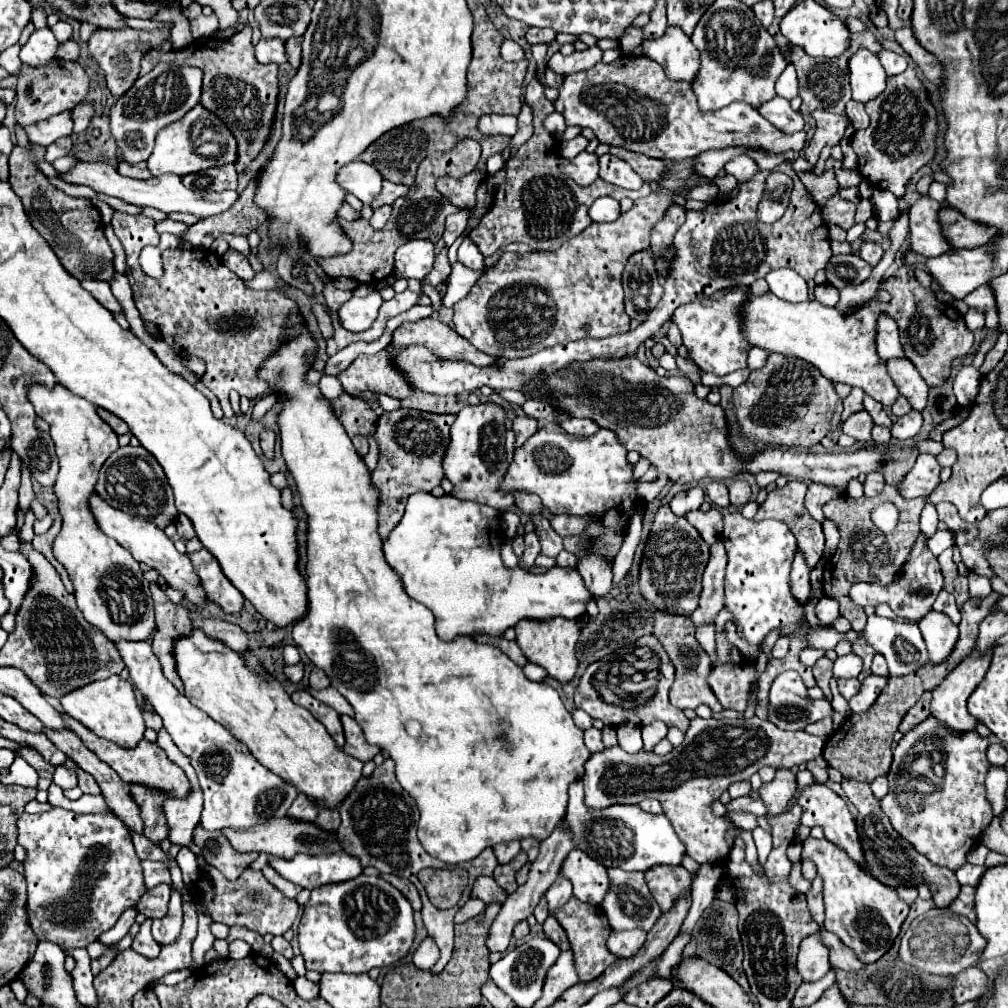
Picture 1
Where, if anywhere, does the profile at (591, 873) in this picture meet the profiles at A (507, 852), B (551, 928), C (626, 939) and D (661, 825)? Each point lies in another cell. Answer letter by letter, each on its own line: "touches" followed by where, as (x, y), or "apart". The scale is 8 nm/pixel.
A: apart
B: apart
C: apart
D: touches (592, 857)

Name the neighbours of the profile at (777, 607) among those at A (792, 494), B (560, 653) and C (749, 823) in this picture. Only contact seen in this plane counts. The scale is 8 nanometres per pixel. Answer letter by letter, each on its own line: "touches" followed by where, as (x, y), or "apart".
A: touches (785, 523)
B: apart
C: apart

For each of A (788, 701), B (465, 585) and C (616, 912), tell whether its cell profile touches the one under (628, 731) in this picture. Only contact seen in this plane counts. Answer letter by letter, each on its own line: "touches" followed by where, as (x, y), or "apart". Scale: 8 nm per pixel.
A: apart
B: apart
C: apart

